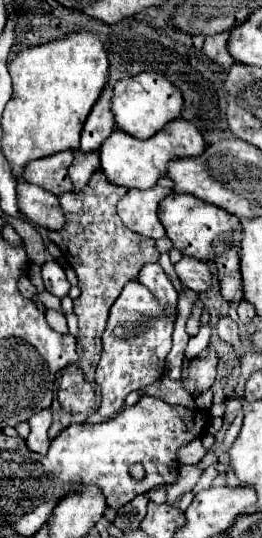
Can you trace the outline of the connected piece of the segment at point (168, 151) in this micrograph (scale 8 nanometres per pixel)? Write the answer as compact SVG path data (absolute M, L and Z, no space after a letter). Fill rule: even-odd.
M183 118L171 120L163 130L159 130L149 140L137 140L133 136L127 136L121 130L113 130L111 138L107 138L107 142L103 142L103 146L99 148L101 170L105 172L107 180L115 186L123 186L127 190L151 188L161 176L165 176L169 160L185 158L185 156L199 156L203 154L205 146L207 144L203 136L199 134L199 130L195 130L195 126L191 126L191 122Z

